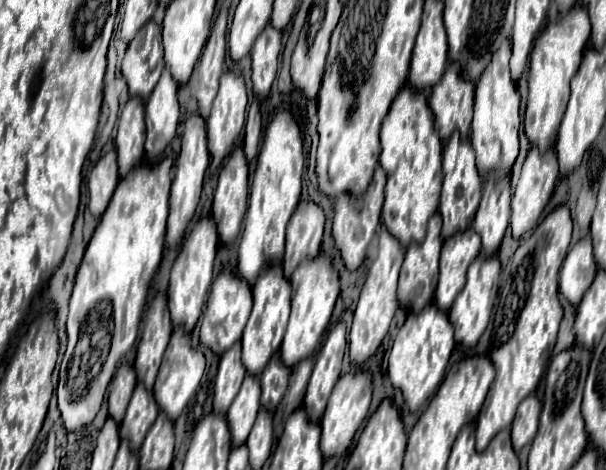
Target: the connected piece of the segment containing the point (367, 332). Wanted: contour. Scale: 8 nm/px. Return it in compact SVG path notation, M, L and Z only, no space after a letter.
M380 223L378 231L378 255L372 261L368 275L366 275L366 283L360 291L360 299L354 311L354 323L350 329L350 337L348 337L348 345L350 345L350 359L352 363L362 363L368 357L372 357L376 353L376 349L380 347L382 339L388 333L390 321L394 317L394 311L398 307L398 299L396 299L396 285L398 285L398 273L400 273L400 265L404 259L404 249L398 243L396 237L392 237L386 227Z

